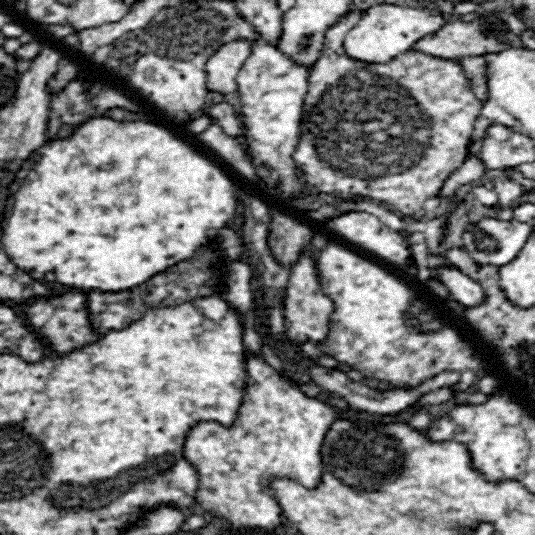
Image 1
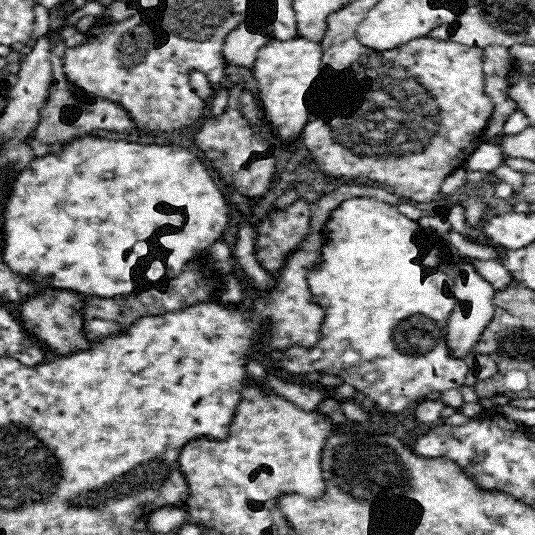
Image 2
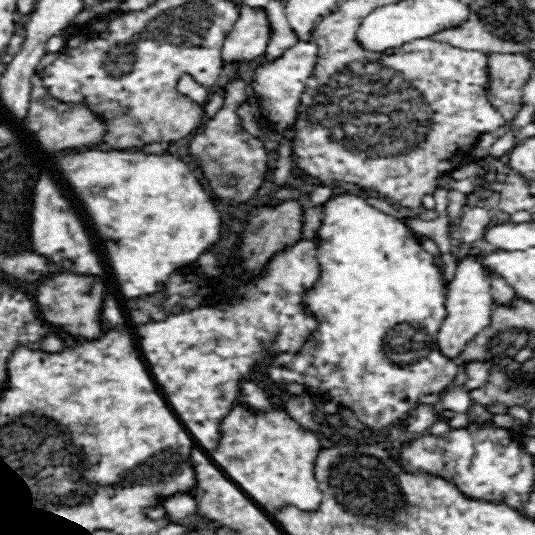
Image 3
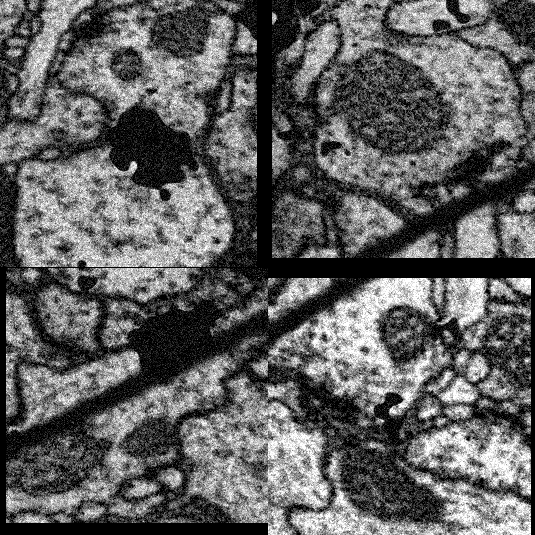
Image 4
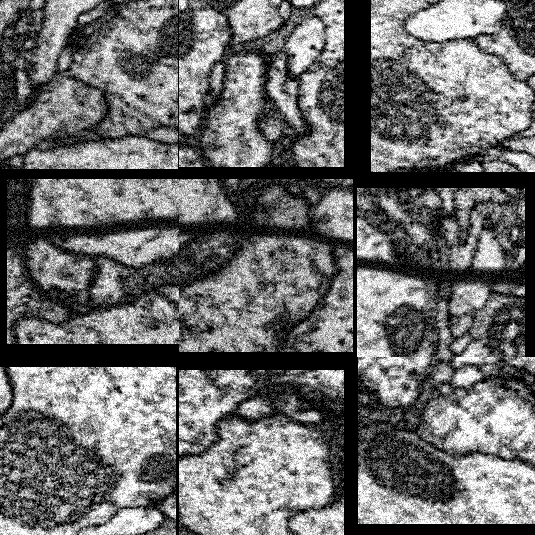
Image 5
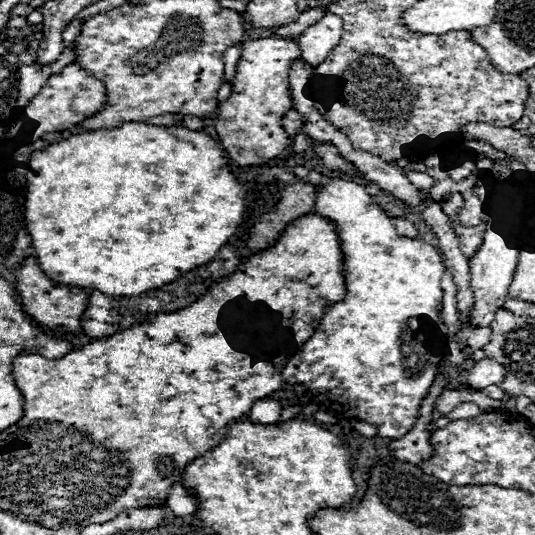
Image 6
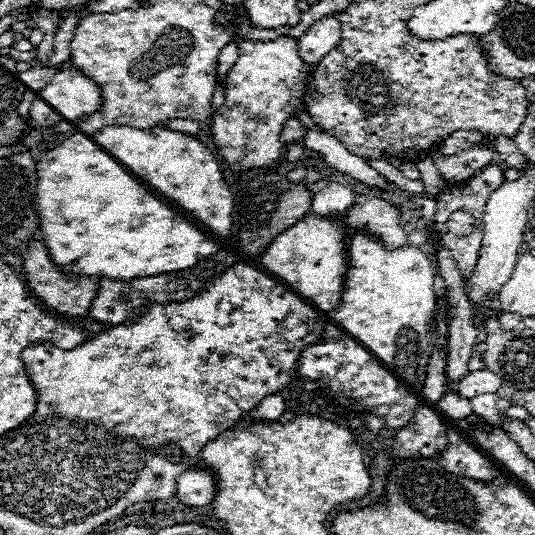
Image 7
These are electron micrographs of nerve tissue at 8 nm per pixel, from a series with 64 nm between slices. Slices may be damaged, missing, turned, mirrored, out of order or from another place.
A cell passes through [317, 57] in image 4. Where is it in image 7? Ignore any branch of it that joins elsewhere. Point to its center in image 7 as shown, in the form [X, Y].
[318, 42]

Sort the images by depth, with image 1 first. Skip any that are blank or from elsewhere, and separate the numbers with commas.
1, 2, 3, 4, 5, 6, 7

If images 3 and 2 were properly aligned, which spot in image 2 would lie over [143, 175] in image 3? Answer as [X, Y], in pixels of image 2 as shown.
[161, 162]

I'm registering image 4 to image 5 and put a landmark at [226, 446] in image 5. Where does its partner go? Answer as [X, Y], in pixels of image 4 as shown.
[236, 412]

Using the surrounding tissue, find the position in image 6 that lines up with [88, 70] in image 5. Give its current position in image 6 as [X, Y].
[89, 65]

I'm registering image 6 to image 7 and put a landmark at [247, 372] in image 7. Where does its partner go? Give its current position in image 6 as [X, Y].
[238, 382]

